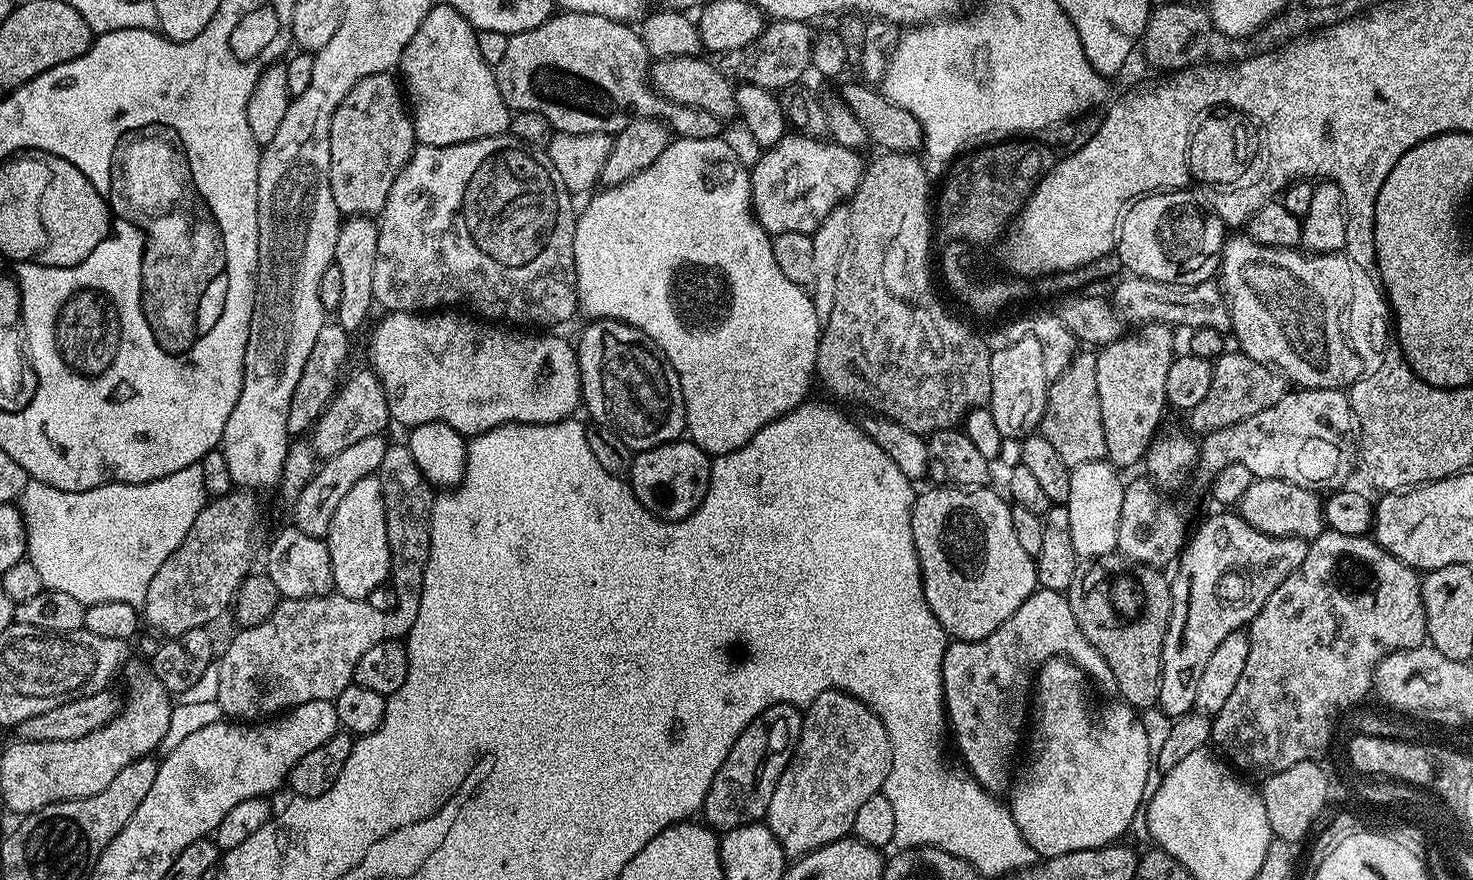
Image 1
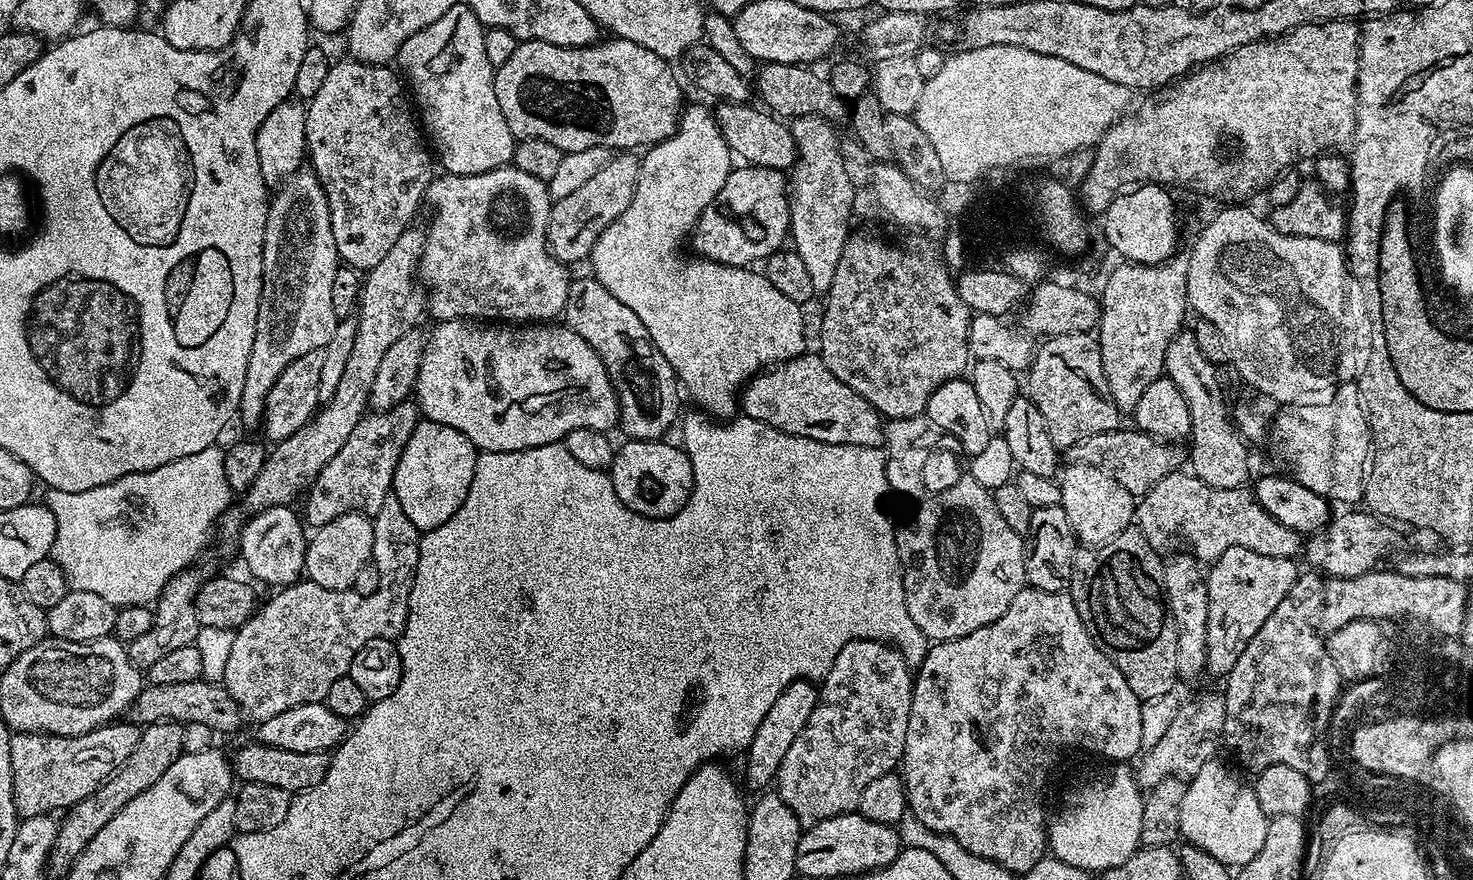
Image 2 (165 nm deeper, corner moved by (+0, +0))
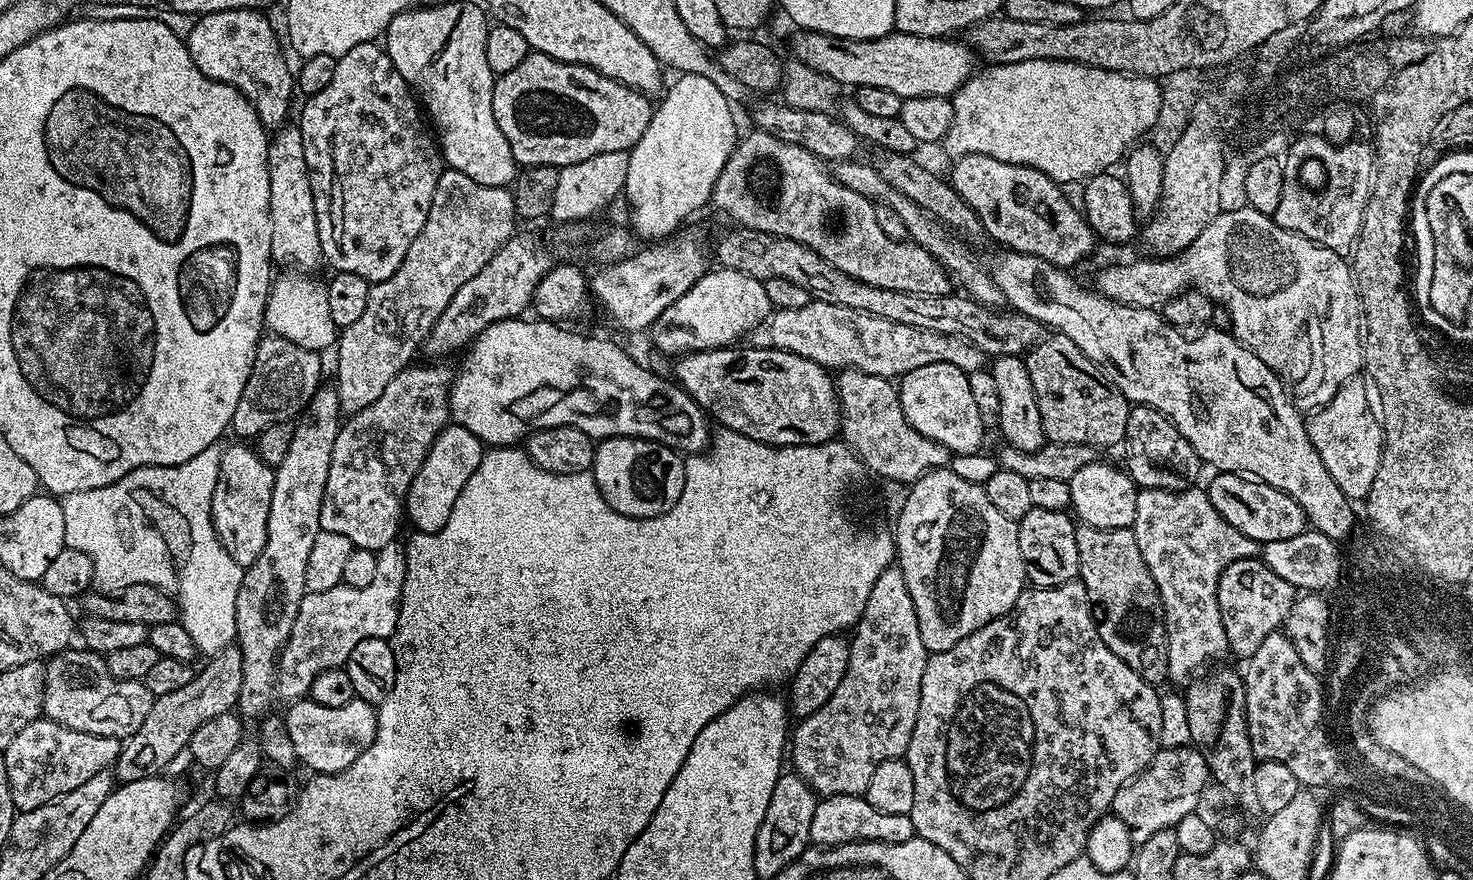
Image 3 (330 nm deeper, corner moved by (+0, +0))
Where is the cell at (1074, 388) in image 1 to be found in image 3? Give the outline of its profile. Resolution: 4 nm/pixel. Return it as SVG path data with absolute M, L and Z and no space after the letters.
M1059 334L1049 335L1032 347L1026 359L1030 382L1034 382L1034 394L1038 398L1038 414L1042 414L1044 434L1049 441L1091 444L1100 450L1107 444L1119 445L1123 441L1130 407L1127 398L1114 387L1097 364L1090 362L1090 358L1086 358L1086 354L1082 354L1082 350L1078 350L1078 346L1070 342L1070 338Z

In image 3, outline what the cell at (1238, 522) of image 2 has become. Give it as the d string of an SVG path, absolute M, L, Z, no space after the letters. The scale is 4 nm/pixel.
M1199 486L1181 492L1139 489L1131 530L1160 592L1168 643L1168 680L1187 685L1193 679L1192 672L1228 652L1222 618L1214 611L1220 575L1235 560L1259 557L1262 545L1234 530Z

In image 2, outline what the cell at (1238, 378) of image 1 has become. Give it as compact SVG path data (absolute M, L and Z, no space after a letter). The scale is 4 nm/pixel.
M1139 430L1124 431L1094 434L1094 438L1086 438L1070 446L1066 450L1067 463L1098 466L1098 470L1110 474L1114 482L1126 486L1126 490L1130 490L1130 494L1137 498L1144 496L1154 485L1162 482L1162 478L1177 471L1185 463L1186 452L1179 443L1157 440L1156 437Z

